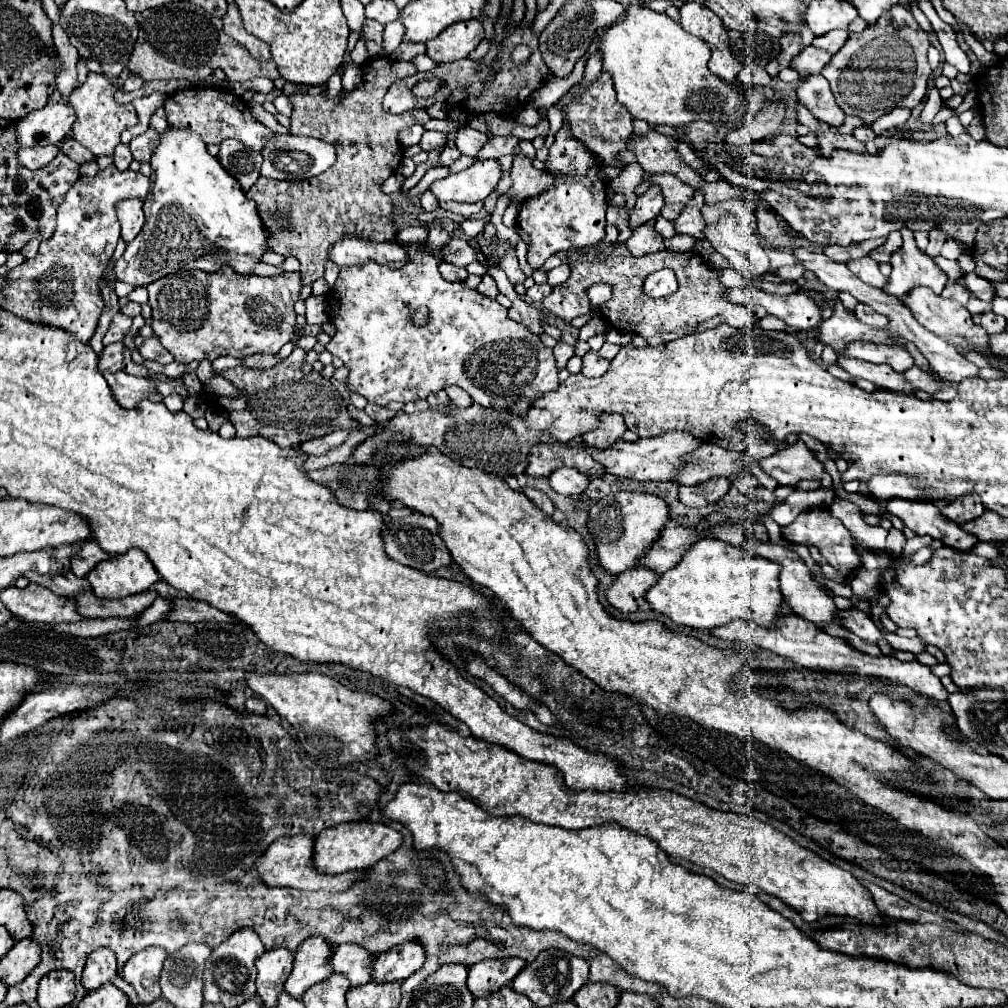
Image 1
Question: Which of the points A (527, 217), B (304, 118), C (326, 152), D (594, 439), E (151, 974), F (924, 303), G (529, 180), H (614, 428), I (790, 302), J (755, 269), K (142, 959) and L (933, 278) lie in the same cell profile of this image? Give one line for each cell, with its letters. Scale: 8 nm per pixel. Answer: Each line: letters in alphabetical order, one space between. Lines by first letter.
A
B
C
D H
E K
F
G
I
J
L

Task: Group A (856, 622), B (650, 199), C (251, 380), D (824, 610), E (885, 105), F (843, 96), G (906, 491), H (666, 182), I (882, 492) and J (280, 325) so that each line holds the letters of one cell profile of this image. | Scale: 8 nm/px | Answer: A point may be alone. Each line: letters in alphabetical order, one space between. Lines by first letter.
A
B
C
D
E F
G I
H
J

